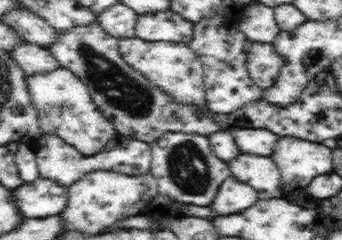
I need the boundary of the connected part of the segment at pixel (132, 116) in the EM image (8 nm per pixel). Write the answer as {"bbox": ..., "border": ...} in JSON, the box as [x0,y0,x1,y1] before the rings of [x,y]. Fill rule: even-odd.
{"bbox":[47,25,235,143],"border":[[[99,25],[61,33],[59,41],[47,48],[63,68],[87,84],[100,112],[113,124],[119,137],[128,136],[152,143],[166,132],[186,132],[208,137],[216,132],[234,132],[235,128],[230,128],[229,123],[219,122],[219,115],[210,110],[206,102],[193,105],[177,101],[142,72],[127,64],[120,53],[119,40],[108,35]]]}

